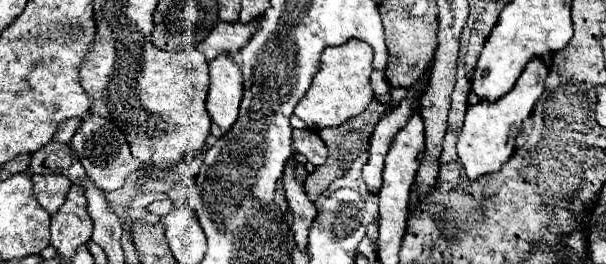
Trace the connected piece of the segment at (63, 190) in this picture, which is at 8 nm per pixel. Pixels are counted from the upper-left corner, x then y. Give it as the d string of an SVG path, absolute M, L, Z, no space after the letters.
M31 174L33 180L33 190L35 198L45 210L59 210L61 204L65 202L65 196L71 188L71 182L67 176L53 174L53 176L43 176L43 174Z

